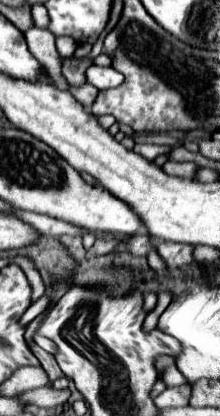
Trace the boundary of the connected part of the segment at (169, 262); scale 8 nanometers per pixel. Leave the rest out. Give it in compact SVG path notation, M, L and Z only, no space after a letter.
M161 241L157 245L157 251L165 259L165 265L169 269L193 261L193 245L183 245L183 243L173 243L173 241Z

